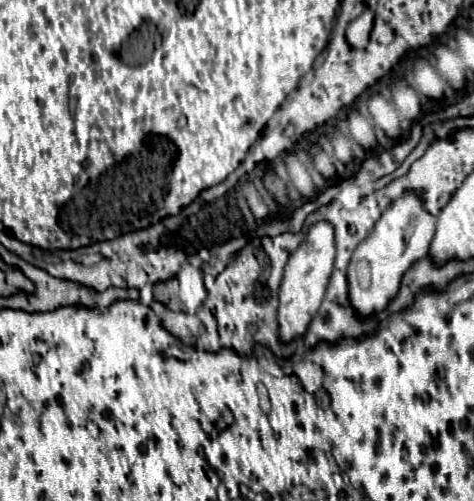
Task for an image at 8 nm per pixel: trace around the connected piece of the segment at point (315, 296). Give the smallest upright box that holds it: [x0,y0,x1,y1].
[278,221,336,343]

